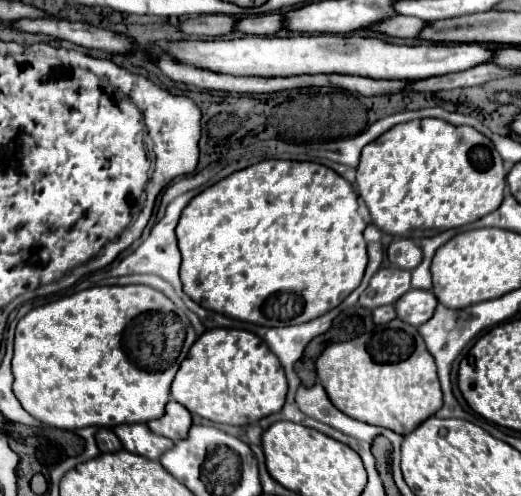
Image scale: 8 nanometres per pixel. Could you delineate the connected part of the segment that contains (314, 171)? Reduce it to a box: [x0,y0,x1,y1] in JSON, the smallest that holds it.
[177,160,371,326]

